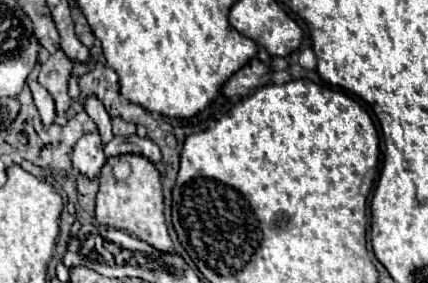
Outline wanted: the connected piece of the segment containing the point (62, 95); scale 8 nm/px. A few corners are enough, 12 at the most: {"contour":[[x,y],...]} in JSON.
{"contour":[[57,49],[39,71],[43,85],[65,113],[71,105],[67,93],[73,59]]}

